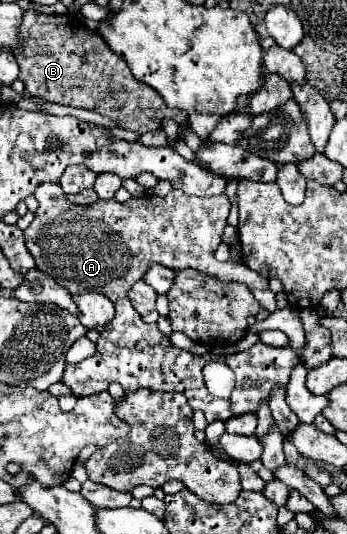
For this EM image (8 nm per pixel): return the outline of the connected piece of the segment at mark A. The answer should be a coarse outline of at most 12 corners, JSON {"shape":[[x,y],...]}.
{"shape":[[40,185],[24,230],[36,267],[70,293],[128,295],[150,263],[244,283],[214,259],[222,197],[172,189],[72,205]]}

